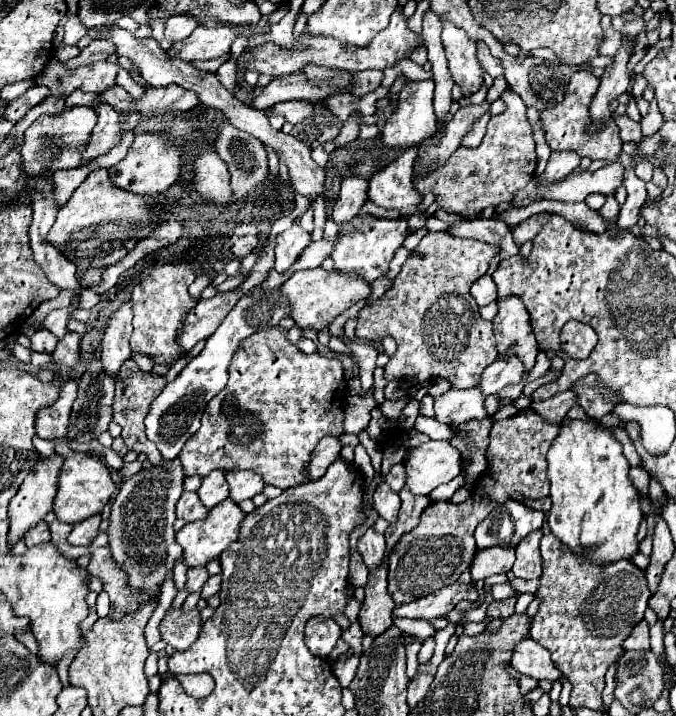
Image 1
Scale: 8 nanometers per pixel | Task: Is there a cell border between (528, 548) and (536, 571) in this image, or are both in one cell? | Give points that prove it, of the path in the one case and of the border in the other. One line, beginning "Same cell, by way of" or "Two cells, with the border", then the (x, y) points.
Same cell, by way of (534, 559)

